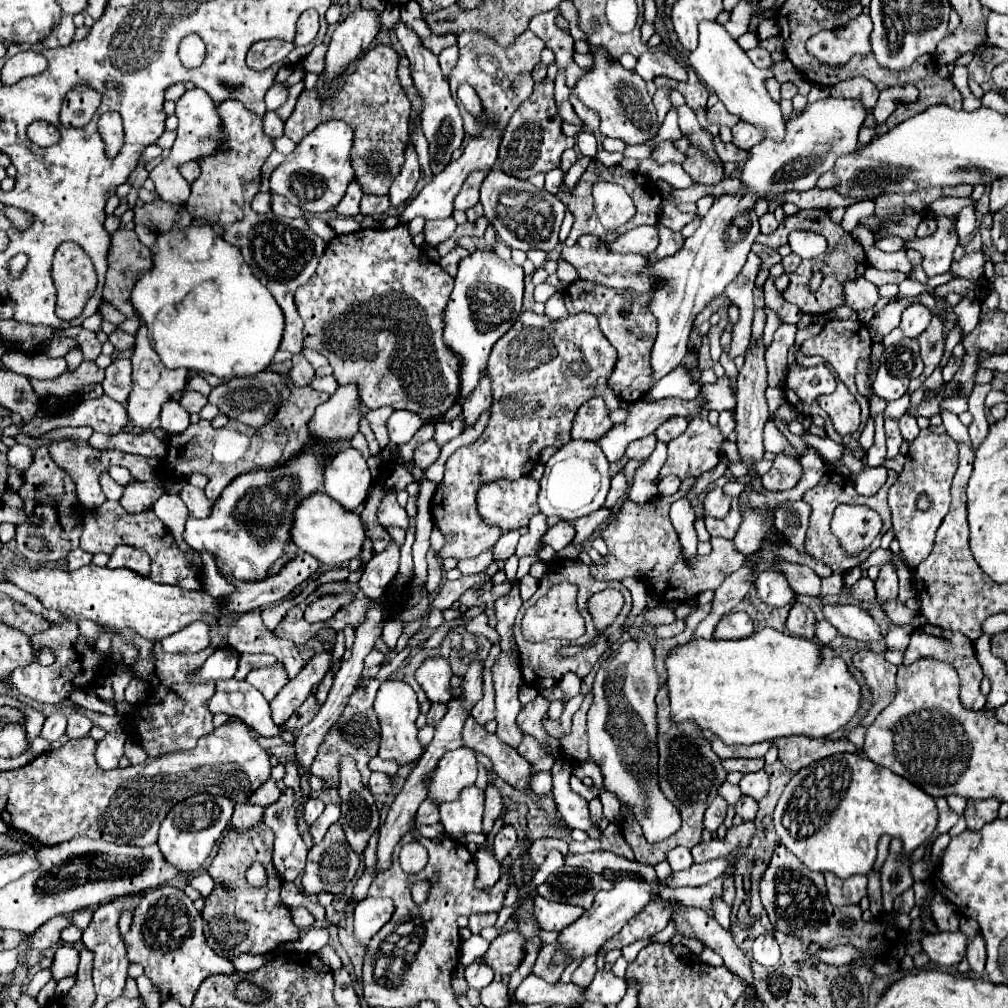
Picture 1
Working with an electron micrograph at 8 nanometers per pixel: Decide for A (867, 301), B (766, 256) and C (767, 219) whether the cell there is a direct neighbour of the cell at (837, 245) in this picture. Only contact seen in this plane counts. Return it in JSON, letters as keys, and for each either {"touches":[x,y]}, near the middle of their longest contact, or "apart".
{"A":{"touches":[845,283]},"B":{"touches":[766,246]},"C":{"touches":[771,231]}}

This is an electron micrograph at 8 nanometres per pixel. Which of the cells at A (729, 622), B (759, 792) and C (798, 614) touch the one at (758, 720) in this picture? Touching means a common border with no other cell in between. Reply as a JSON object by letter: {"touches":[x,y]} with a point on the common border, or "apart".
{"A":{"touches":[734,639]},"B":"apart","C":{"touches":[802,637]}}

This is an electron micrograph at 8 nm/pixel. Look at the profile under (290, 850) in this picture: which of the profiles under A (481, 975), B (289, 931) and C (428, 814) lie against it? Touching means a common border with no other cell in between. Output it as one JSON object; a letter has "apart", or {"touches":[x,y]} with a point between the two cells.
{"A":"apart","B":{"touches":[273,851]},"C":"apart"}

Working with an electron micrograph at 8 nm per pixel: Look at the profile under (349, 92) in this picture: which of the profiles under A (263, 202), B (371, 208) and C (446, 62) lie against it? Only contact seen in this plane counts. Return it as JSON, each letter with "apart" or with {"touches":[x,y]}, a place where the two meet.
{"A":"apart","B":{"touches":[375,194]},"C":"apart"}

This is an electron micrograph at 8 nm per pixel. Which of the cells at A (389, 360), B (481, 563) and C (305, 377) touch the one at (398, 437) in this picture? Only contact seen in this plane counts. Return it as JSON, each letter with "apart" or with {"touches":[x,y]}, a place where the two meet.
{"A":{"touches":[412,411]},"B":"apart","C":"apart"}

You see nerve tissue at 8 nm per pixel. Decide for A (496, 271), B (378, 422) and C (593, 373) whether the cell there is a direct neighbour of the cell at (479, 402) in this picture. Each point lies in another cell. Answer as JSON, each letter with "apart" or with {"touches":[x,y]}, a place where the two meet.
{"A":{"touches":[471,392]},"B":"apart","C":{"touches":[491,390]}}

